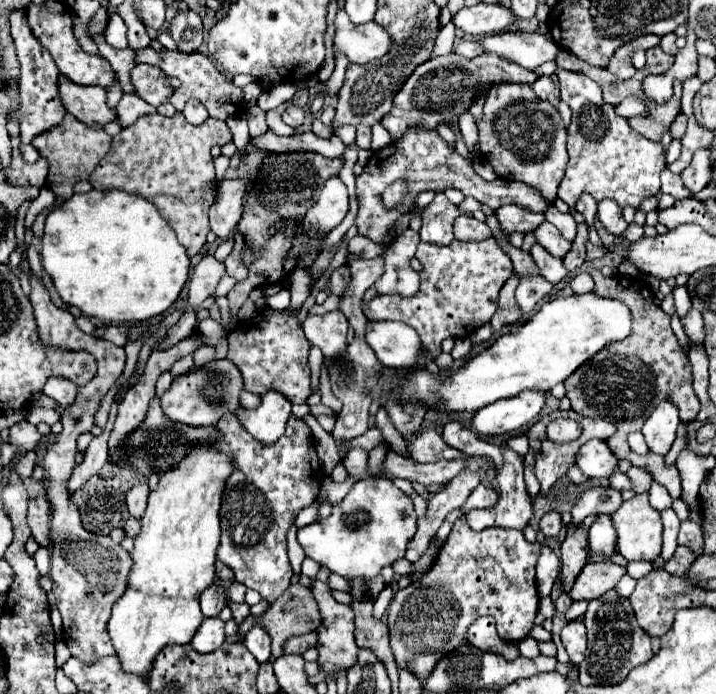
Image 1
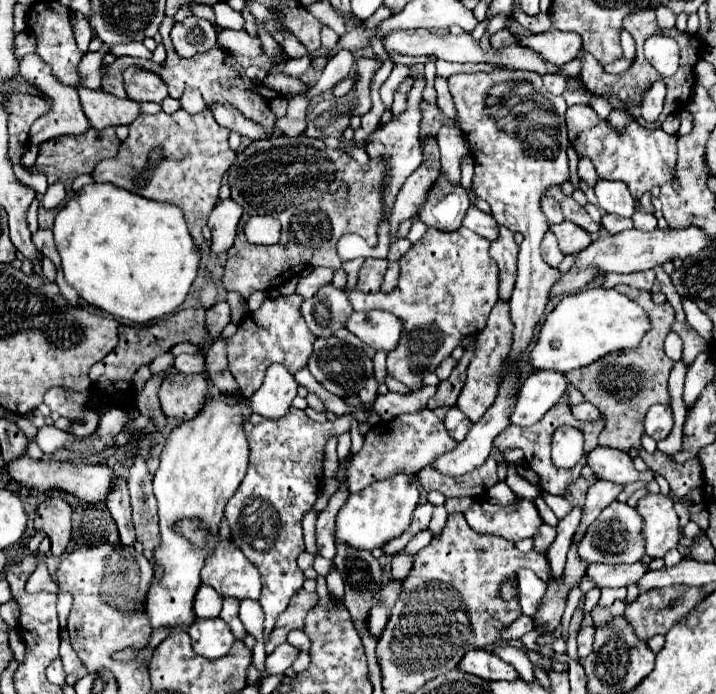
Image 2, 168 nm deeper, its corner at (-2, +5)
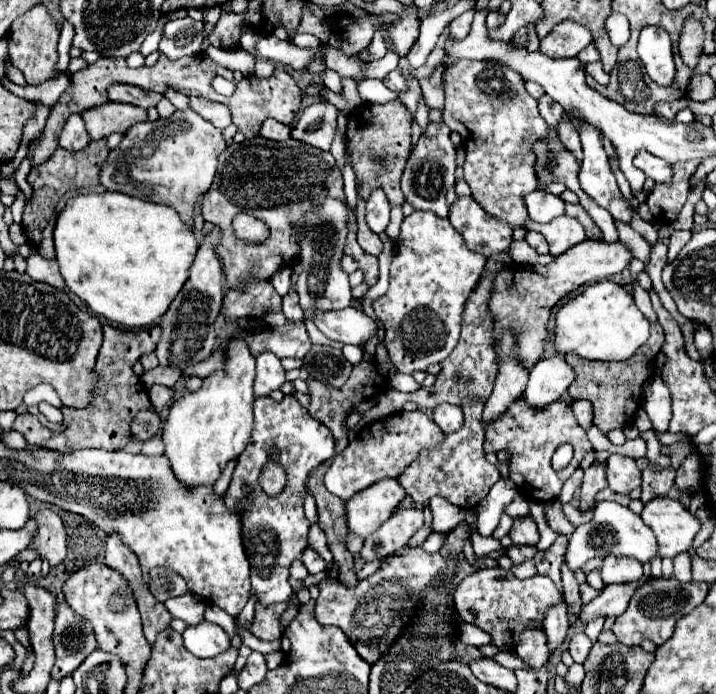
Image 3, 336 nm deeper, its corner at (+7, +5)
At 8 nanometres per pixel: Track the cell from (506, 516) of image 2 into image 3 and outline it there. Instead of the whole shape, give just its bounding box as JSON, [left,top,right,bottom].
[508,517,540,545]

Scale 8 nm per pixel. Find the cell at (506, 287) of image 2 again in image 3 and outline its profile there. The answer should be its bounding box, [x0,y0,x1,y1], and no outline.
[362,251,512,423]

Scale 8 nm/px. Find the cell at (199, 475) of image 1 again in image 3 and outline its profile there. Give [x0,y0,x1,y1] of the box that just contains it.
[162,341,254,489]

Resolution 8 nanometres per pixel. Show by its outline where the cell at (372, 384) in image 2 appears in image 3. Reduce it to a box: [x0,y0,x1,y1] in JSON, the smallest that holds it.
[342,344,363,365]

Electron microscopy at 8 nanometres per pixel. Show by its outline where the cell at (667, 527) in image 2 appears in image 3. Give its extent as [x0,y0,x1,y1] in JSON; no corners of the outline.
[640,497,700,557]

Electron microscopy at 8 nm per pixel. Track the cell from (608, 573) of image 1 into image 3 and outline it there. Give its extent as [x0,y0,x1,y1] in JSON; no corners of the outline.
[600,557,642,585]

